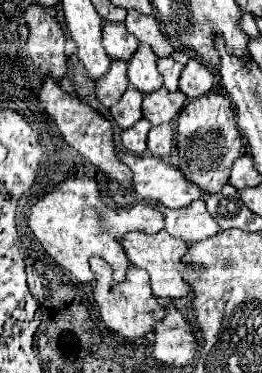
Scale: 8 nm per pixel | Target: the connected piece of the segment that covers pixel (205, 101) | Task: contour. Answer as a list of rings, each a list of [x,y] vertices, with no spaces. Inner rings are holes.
[[[204,94],[184,104],[178,116],[176,150],[180,156],[178,168],[190,184],[196,184],[206,194],[216,194],[230,178],[234,160],[242,154],[240,130],[230,98],[222,94]]]

